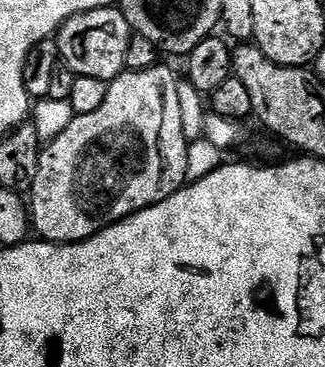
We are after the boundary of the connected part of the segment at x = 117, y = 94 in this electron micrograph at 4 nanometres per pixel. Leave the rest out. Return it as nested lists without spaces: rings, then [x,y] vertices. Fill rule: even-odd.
[[[166,63],[145,71],[124,71],[107,87],[105,103],[89,115],[77,115],[61,135],[42,146],[37,175],[29,190],[34,232],[44,241],[68,245],[97,235],[105,227],[137,211],[169,199],[188,184],[186,155],[189,142],[181,131],[181,106],[177,100],[180,78]]]

